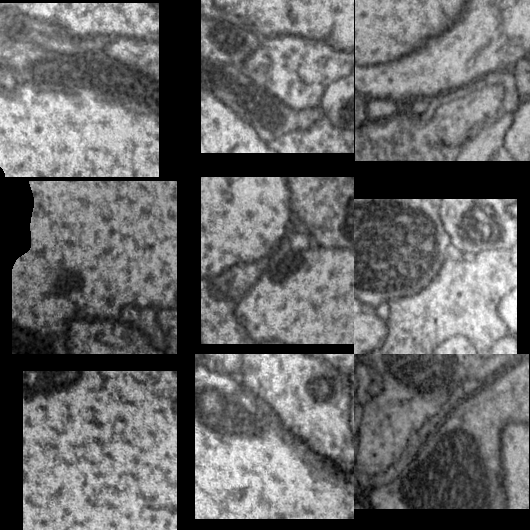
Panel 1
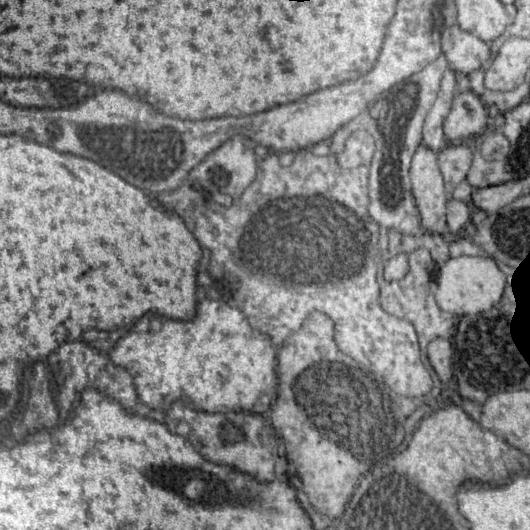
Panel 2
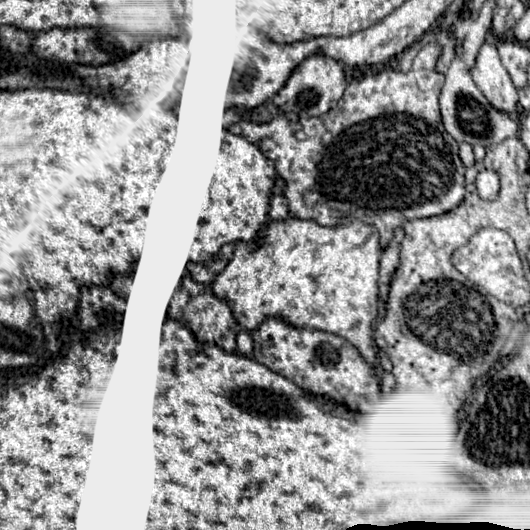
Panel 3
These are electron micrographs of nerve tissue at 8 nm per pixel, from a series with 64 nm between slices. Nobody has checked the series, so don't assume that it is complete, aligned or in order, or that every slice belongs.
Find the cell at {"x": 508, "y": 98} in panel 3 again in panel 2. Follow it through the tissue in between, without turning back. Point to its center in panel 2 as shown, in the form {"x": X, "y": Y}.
{"x": 428, "y": 189}

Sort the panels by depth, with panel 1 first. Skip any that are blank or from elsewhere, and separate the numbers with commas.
1, 3, 2

